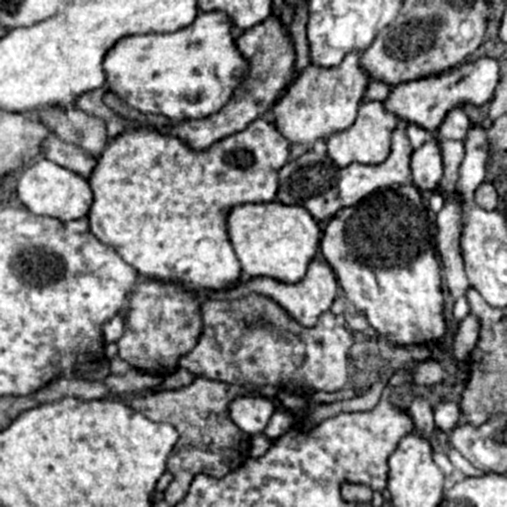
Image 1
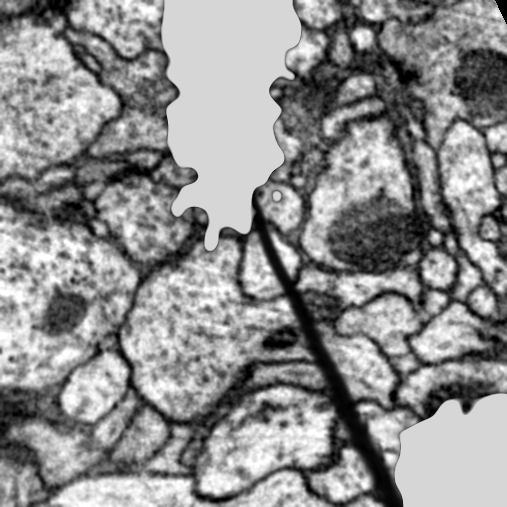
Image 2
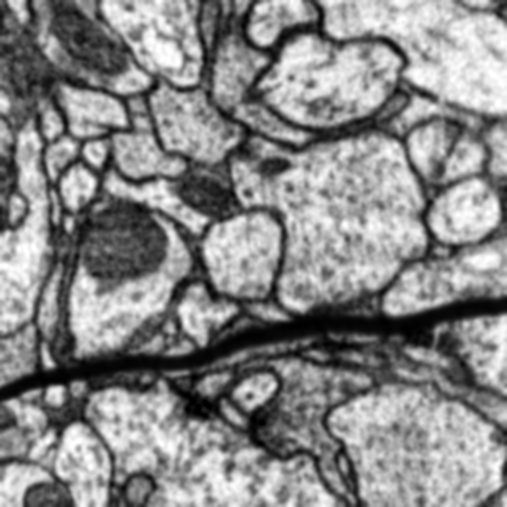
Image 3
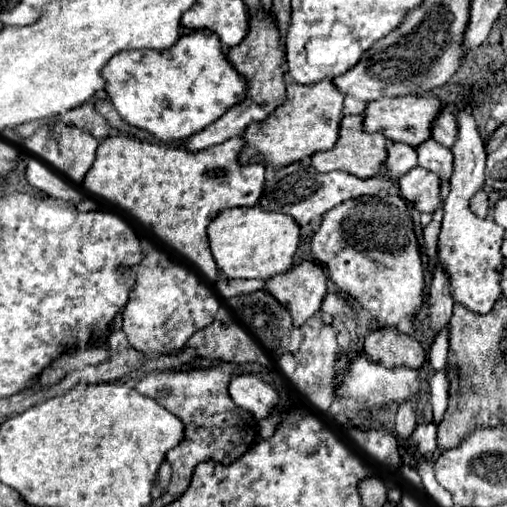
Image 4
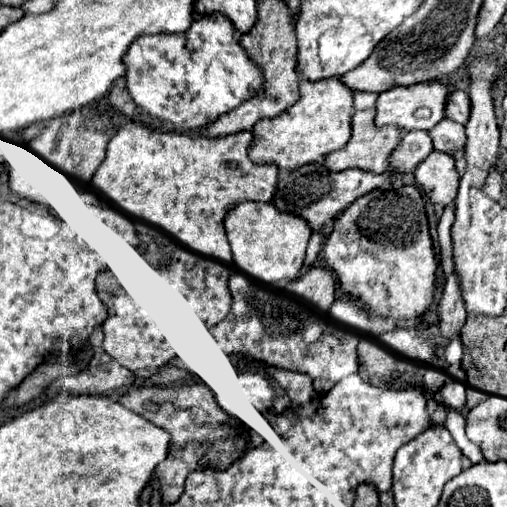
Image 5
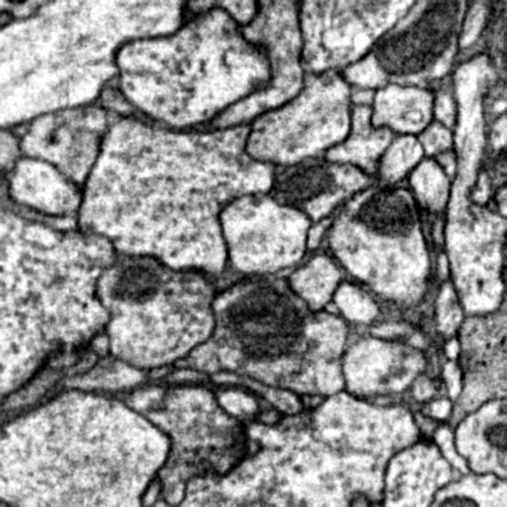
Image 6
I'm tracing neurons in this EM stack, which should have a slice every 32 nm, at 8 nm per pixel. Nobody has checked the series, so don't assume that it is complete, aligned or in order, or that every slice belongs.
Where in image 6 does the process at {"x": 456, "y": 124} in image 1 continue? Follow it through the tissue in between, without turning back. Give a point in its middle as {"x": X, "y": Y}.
{"x": 445, "y": 110}

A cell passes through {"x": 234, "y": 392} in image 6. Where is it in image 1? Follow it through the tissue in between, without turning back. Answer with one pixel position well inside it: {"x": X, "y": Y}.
{"x": 252, "y": 414}

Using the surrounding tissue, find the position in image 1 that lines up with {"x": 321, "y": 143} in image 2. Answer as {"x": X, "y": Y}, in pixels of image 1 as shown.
{"x": 371, "y": 332}

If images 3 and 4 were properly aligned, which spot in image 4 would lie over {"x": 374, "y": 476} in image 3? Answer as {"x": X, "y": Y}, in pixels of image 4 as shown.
{"x": 132, "y": 478}

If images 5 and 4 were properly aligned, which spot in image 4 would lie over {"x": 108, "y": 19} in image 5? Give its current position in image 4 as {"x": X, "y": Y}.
{"x": 89, "y": 31}

